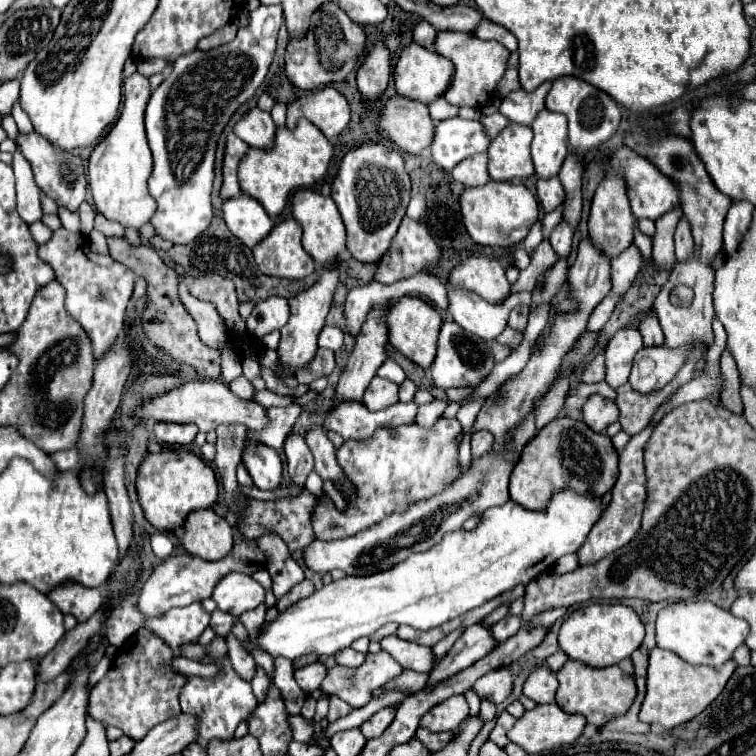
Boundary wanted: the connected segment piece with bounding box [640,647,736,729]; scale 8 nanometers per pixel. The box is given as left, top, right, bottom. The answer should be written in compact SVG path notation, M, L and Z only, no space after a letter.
M658 647L652 649L648 665L648 681L646 681L648 693L640 709L640 721L648 725L658 723L664 729L674 729L694 719L698 713L706 709L708 703L712 703L722 693L734 669L736 669L734 661L728 661L728 665L722 665L720 669L708 665L688 665L684 659L676 657L676 653L668 653Z

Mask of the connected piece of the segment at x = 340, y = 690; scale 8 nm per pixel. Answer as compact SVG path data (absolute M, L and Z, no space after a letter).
M380 651L376 655L368 655L364 665L356 669L344 665L328 669L328 675L324 679L324 693L328 693L330 697L334 695L346 701L350 707L358 709L374 697L374 691L388 685L402 671L404 669L400 663L396 663L386 651Z

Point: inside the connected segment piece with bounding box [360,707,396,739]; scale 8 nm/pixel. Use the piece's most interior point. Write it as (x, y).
(378, 723)

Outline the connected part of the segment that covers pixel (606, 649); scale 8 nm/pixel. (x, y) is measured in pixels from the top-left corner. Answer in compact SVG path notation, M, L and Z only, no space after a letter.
M592 603L588 607L576 609L560 627L558 643L560 649L576 661L590 667L610 667L626 659L644 641L644 625L638 613L622 603Z

